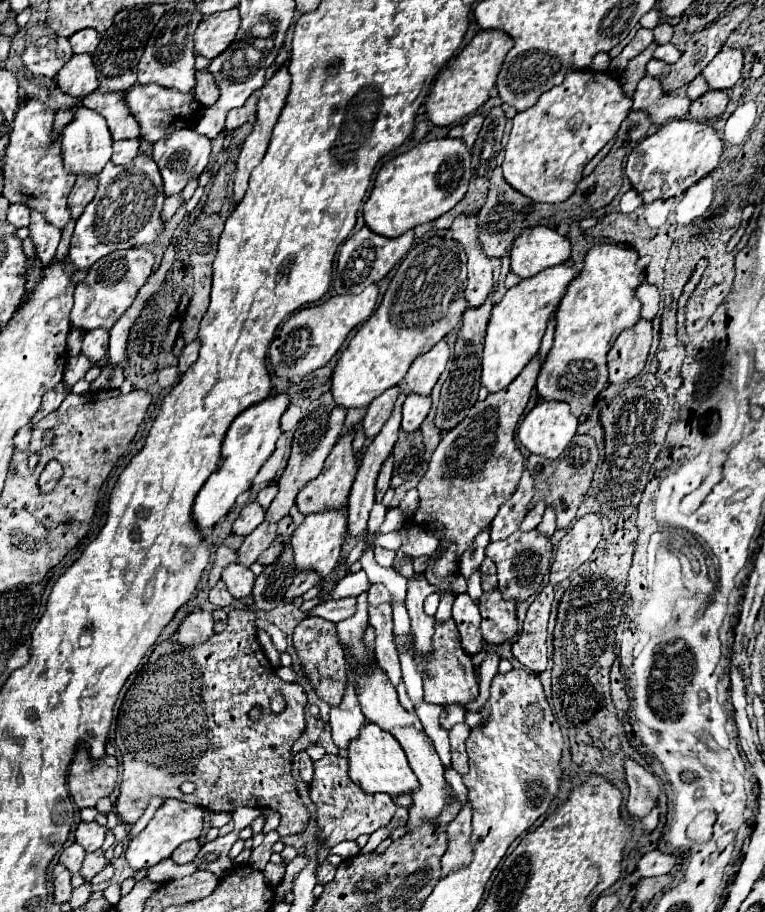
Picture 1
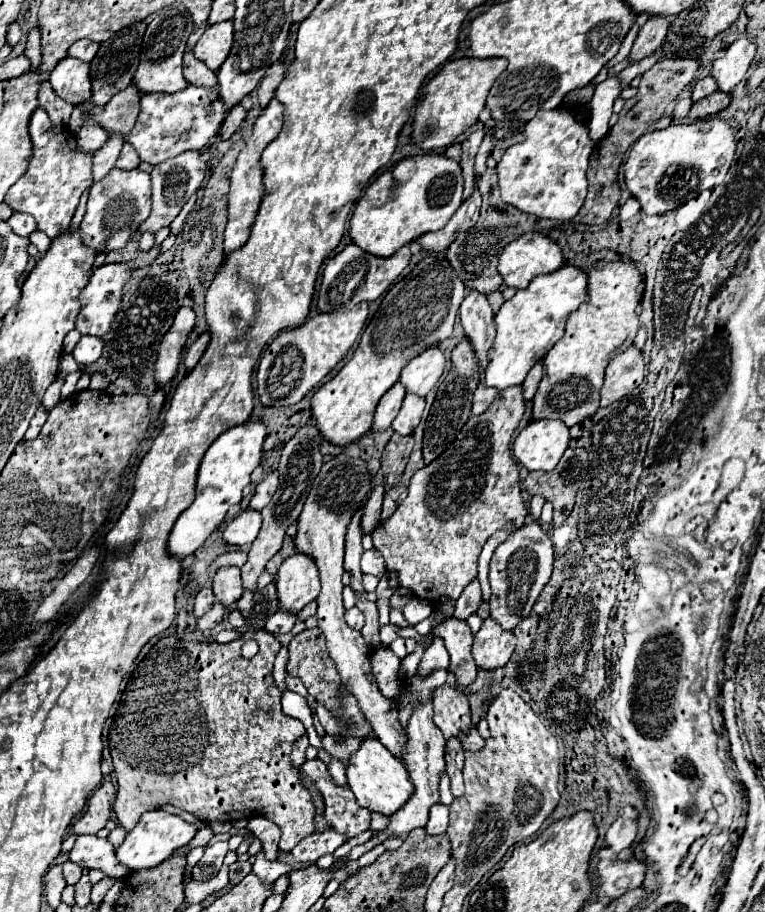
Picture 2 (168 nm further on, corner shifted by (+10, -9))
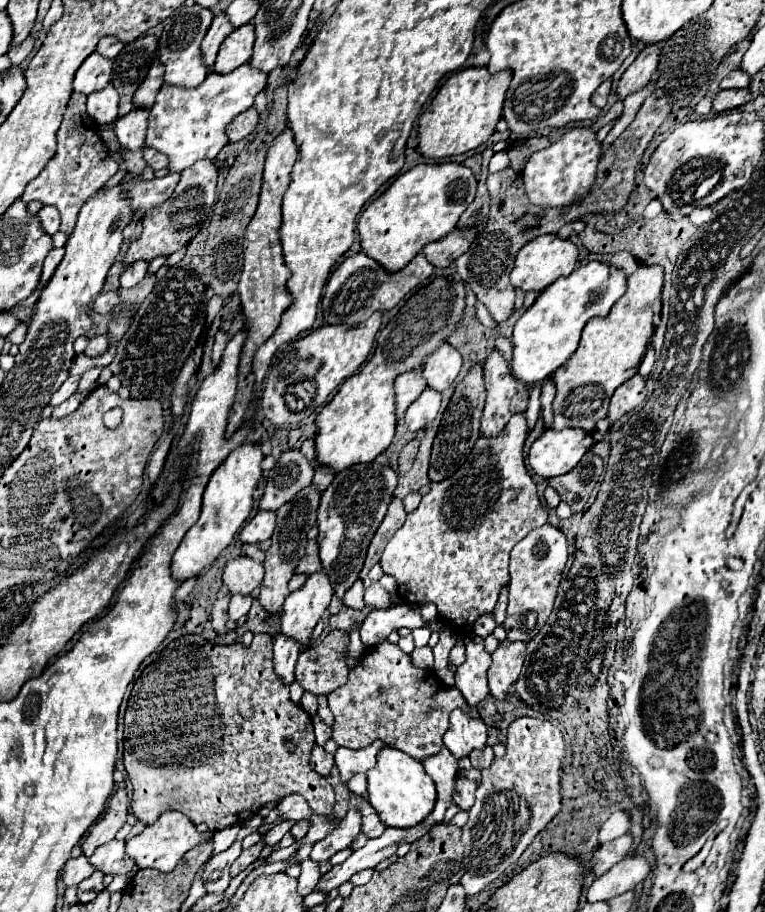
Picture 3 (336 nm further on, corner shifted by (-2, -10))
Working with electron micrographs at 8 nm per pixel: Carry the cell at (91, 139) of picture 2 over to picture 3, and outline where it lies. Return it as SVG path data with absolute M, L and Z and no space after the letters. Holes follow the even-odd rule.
M108 84L106 88L88 94L88 114L98 124L114 124L118 120L118 102L120 94L112 84Z

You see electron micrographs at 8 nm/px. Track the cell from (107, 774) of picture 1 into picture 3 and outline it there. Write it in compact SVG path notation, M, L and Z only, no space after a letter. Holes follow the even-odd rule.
M120 786L116 794L110 798L104 816L90 828L88 836L84 838L82 842L84 856L90 858L98 846L114 840L116 832L126 824L126 816L128 816L128 794L126 788Z

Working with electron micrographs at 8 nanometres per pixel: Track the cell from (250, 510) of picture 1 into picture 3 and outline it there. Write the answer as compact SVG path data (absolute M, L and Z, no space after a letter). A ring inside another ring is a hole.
M258 512L240 532L240 540L244 544L258 544L268 540L276 528L276 514L274 512Z

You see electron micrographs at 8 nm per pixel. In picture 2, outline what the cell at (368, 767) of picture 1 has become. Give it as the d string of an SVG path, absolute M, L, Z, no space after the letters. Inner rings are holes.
M366 737L358 751L352 753L346 765L346 779L356 797L356 803L382 815L392 815L398 811L414 793L414 785L408 777L406 767L376 737Z

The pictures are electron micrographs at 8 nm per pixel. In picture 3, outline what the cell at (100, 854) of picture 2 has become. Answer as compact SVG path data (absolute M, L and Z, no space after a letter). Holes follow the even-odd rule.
M112 840L96 850L96 854L90 858L90 864L104 874L122 876L122 874L130 874L134 860L124 852L122 840Z

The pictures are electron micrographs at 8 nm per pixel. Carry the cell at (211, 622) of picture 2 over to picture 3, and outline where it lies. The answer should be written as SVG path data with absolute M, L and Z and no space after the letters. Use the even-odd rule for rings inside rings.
M234 594L230 598L230 608L228 608L228 616L230 620L238 620L242 616L246 616L250 612L252 606L252 596L244 596L244 594Z

